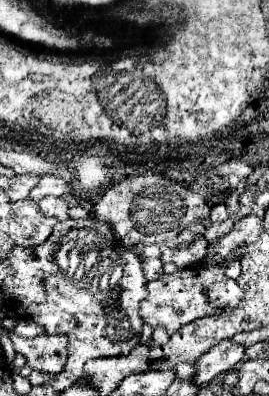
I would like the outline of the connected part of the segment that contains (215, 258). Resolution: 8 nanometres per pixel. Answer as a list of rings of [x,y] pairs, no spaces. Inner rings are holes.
[[[222,241],[208,243],[208,253],[204,259],[204,267],[190,267],[190,269],[178,269],[172,275],[162,275],[156,281],[148,283],[148,297],[140,305],[140,317],[144,323],[156,327],[164,325],[166,331],[172,335],[180,327],[192,323],[194,319],[206,317],[206,315],[216,315],[220,313],[226,305],[234,309],[242,299],[244,291],[234,279],[228,279],[224,273],[224,259],[228,257],[232,249],[224,247]]]

